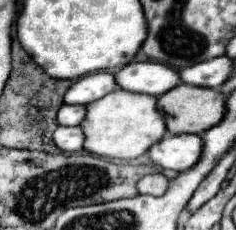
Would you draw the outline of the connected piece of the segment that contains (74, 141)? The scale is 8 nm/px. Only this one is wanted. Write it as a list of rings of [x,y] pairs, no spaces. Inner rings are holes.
[[[58,127],[54,131],[54,143],[56,143],[56,147],[60,147],[62,151],[68,151],[68,153],[82,151],[84,133],[80,127]]]

